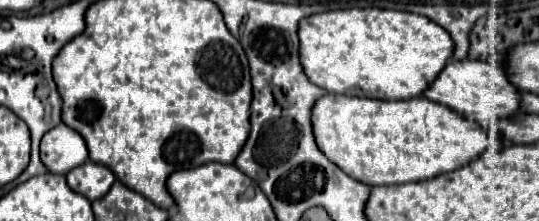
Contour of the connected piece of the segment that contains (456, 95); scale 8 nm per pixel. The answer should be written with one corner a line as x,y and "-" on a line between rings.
452,60
446,68
438,74
434,84
426,90
426,98
440,102
444,106
454,108
464,118
482,122
482,120
504,120
520,112
520,92
506,76
504,66
496,66
492,62
482,60

